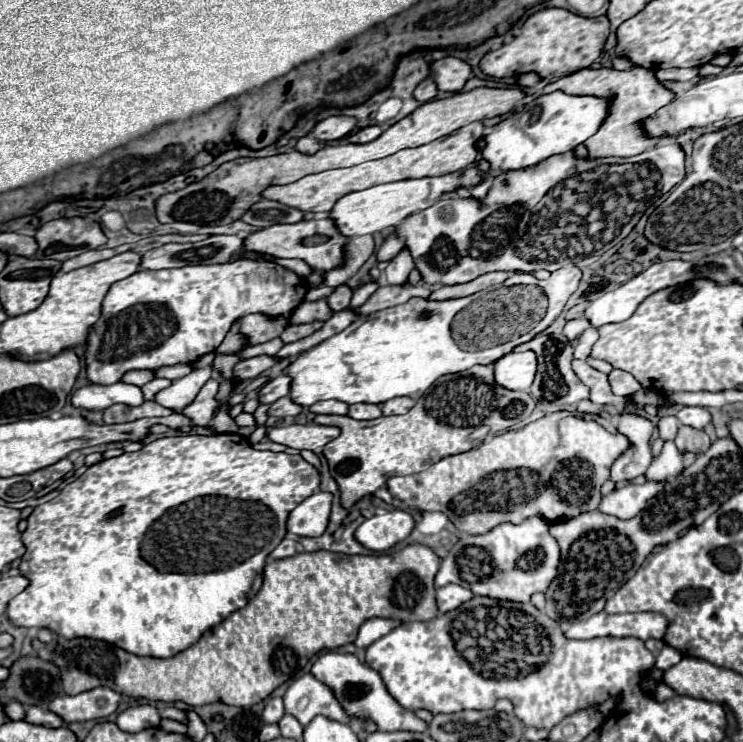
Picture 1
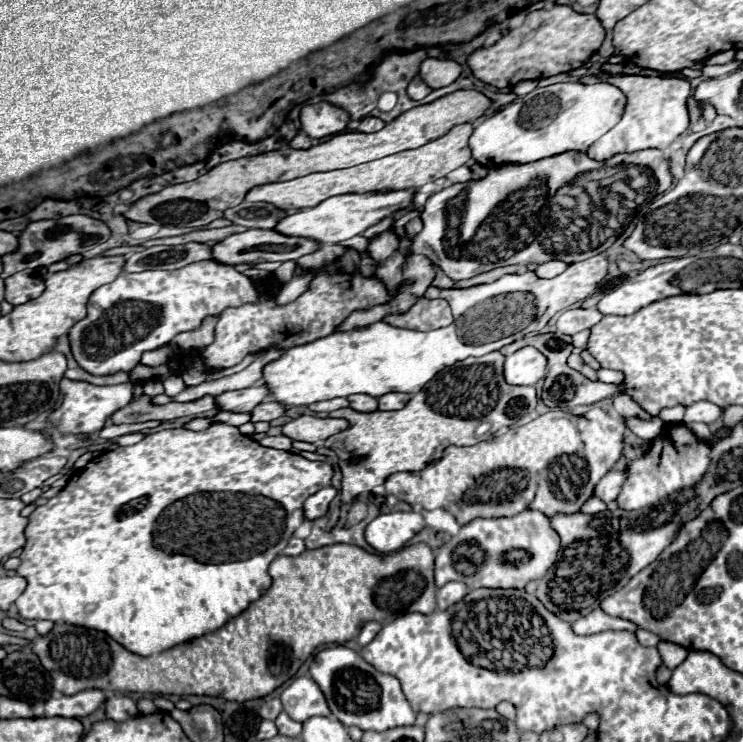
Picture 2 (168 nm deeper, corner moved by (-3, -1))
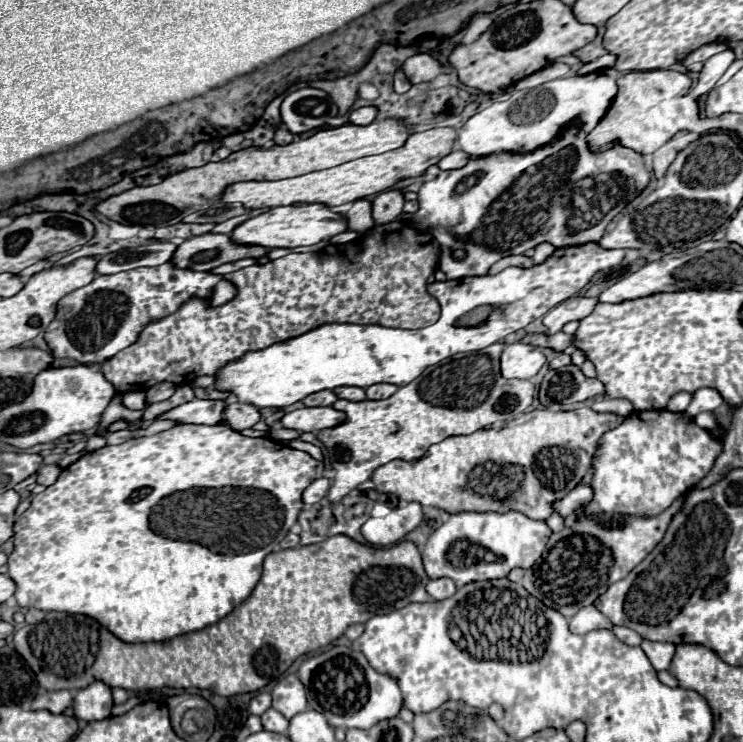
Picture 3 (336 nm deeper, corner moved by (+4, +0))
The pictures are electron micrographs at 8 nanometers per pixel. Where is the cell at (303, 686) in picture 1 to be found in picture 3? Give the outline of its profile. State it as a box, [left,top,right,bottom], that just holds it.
[271,674,307,718]

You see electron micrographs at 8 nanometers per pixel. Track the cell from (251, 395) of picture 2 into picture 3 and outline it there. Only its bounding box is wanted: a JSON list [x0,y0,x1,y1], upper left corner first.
[157,400,225,424]

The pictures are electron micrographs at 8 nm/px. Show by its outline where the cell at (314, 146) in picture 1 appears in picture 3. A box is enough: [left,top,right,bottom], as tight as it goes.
[273,124,295,144]

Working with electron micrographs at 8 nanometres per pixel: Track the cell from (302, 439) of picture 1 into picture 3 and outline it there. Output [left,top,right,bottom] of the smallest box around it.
[281,406,345,432]

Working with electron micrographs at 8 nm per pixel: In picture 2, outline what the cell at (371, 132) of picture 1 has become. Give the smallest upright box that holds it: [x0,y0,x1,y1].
[358,117,384,133]

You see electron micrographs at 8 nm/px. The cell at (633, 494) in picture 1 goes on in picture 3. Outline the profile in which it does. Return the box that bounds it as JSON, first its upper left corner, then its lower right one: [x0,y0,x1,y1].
[583,410,721,516]

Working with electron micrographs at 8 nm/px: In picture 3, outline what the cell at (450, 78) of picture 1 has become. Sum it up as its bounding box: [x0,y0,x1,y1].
[401,54,441,84]

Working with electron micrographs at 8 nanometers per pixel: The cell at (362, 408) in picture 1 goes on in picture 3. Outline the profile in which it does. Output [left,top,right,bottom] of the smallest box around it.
[333,386,365,402]

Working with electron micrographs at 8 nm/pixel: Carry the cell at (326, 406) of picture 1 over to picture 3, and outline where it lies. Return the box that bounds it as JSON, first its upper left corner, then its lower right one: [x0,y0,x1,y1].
[303,390,337,406]

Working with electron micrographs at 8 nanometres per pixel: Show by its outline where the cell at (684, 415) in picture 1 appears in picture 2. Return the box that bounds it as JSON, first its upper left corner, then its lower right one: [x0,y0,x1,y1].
[684,401,722,425]

